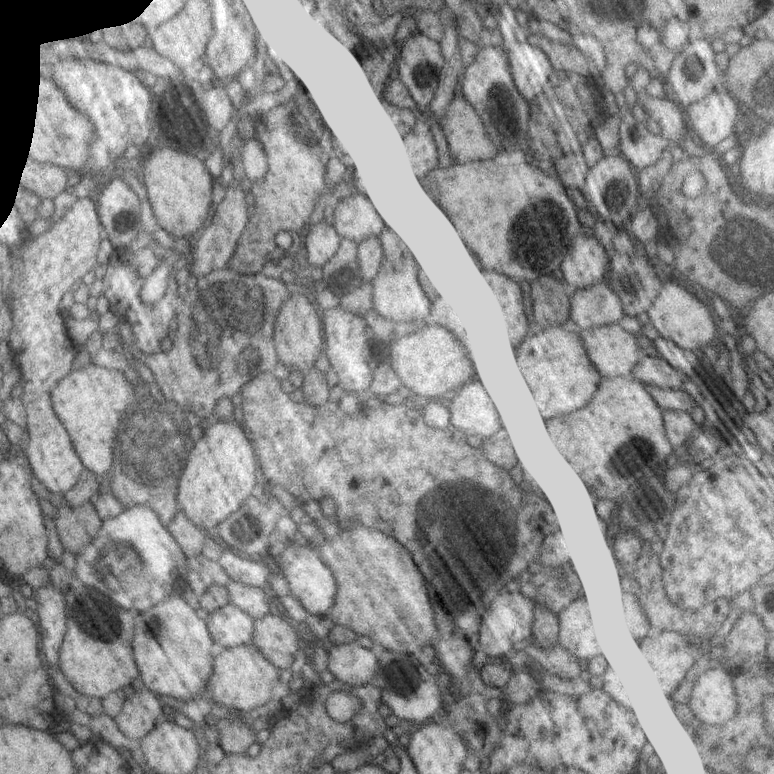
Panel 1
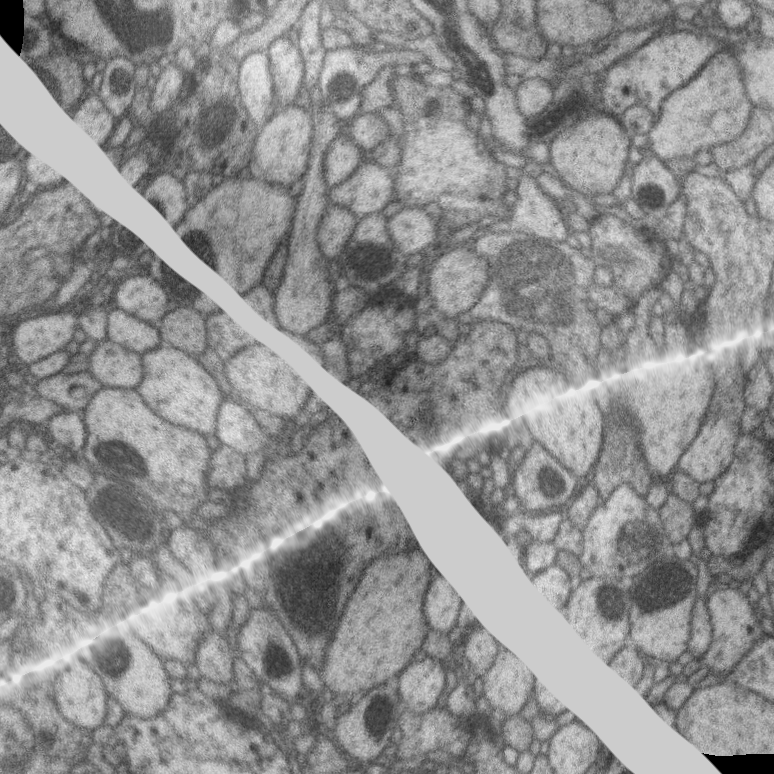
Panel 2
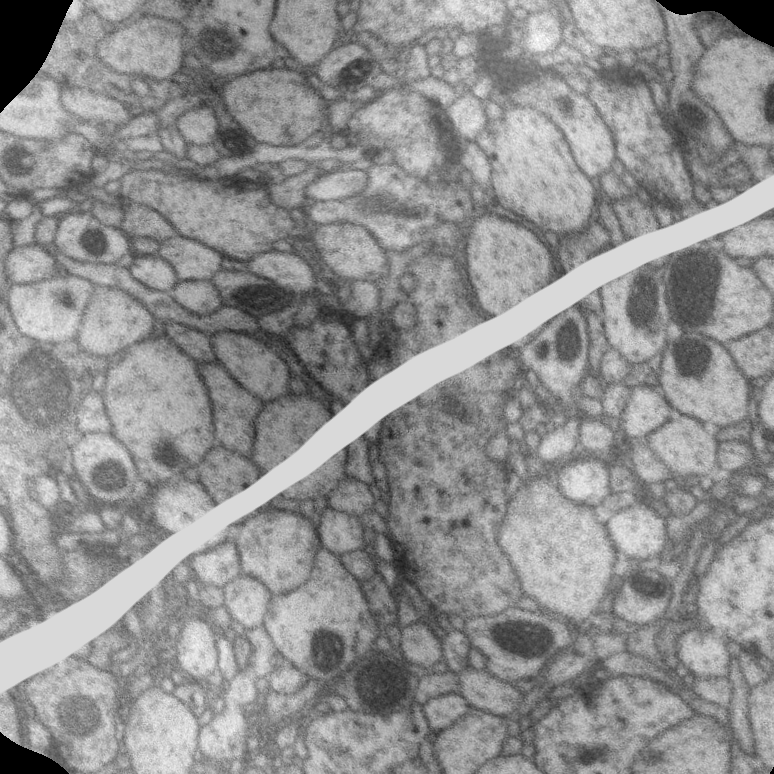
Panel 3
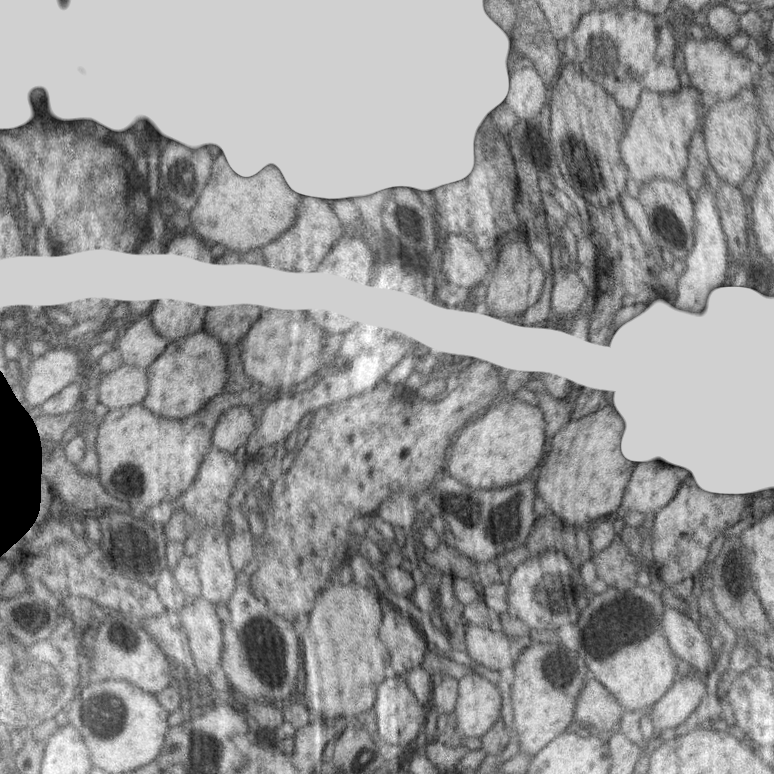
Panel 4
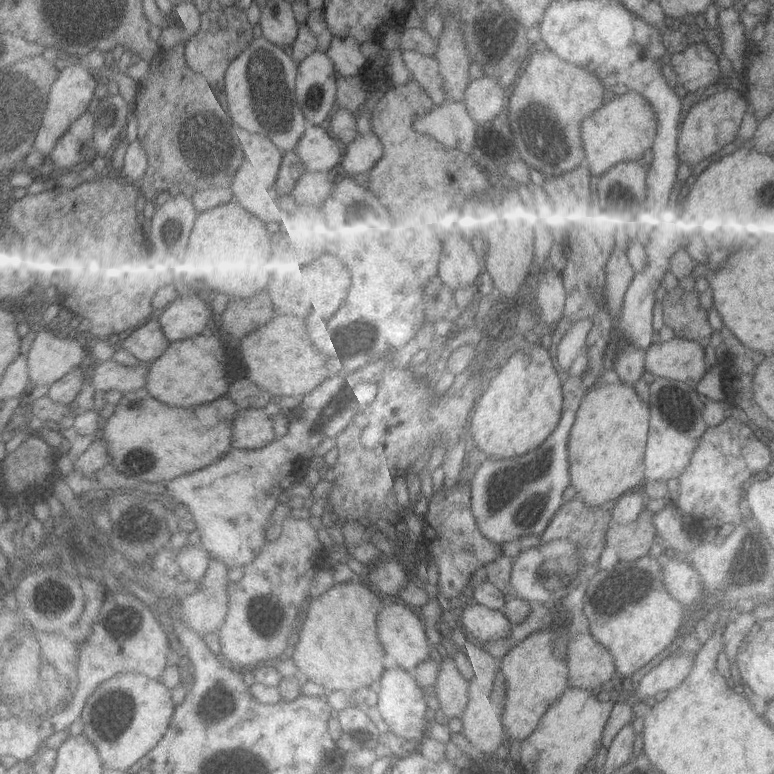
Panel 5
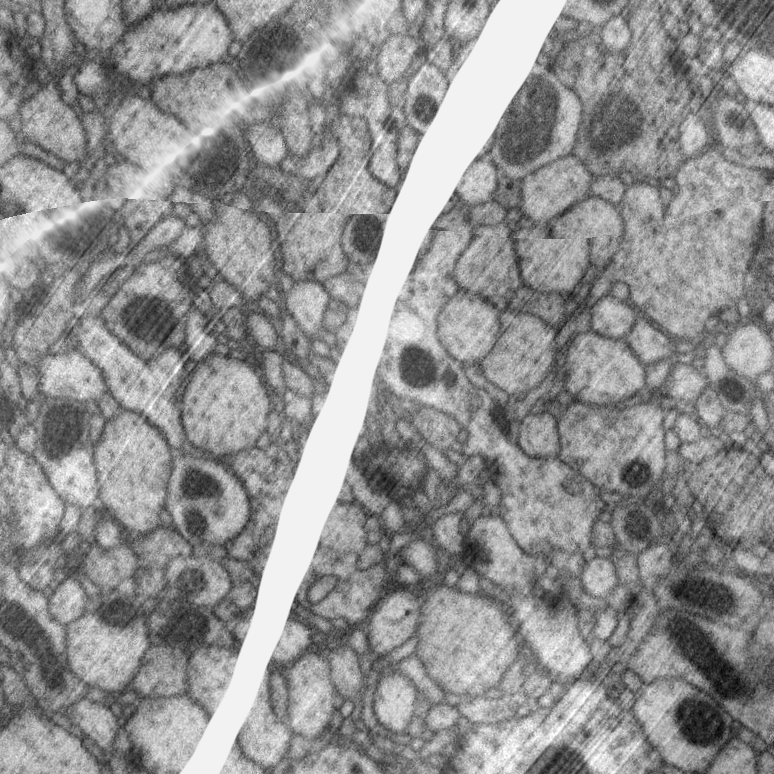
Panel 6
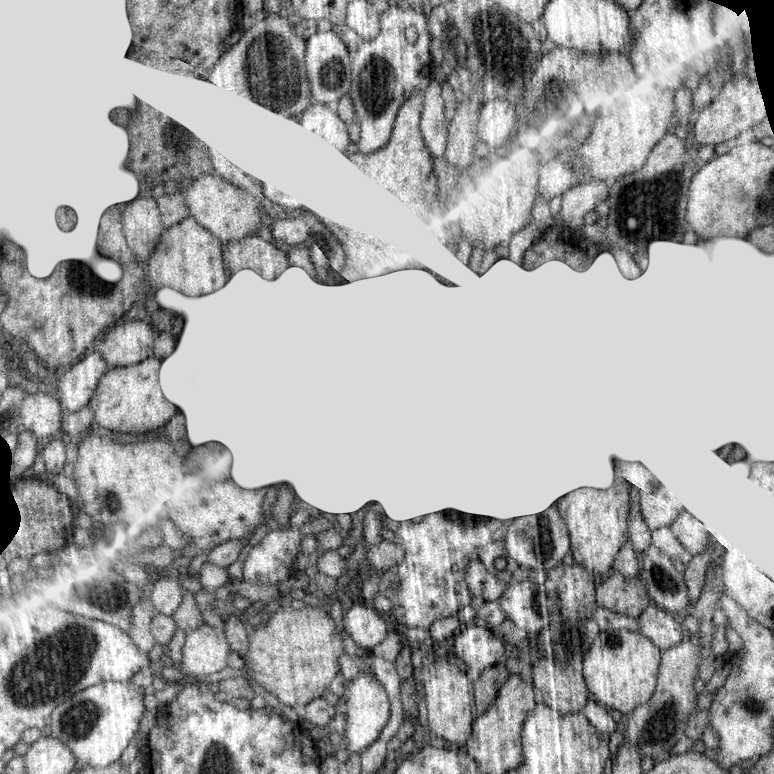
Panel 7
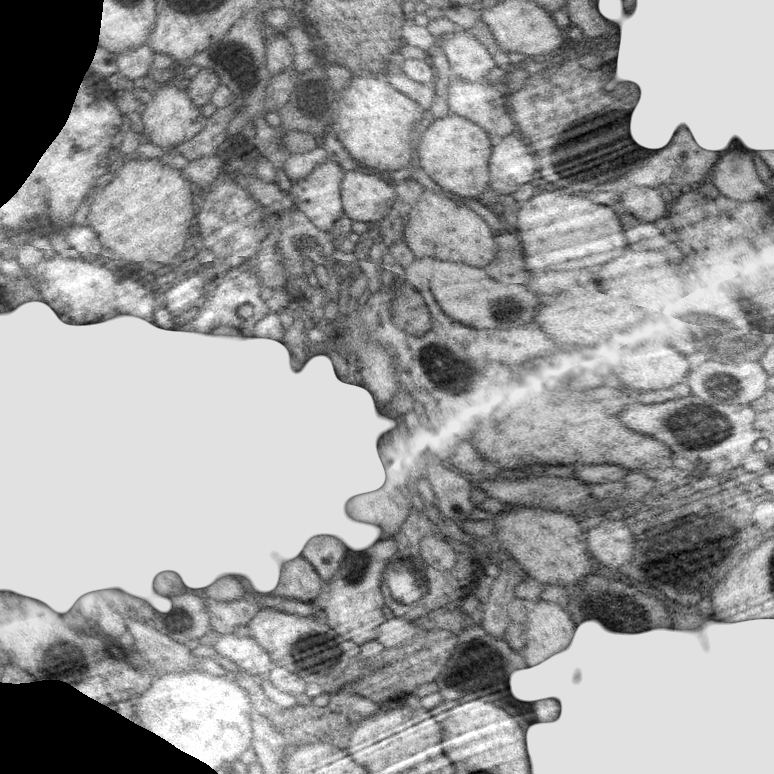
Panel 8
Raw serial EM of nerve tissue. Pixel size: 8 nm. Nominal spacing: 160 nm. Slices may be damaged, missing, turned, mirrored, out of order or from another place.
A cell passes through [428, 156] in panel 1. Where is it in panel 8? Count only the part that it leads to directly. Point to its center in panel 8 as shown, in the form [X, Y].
[658, 368]

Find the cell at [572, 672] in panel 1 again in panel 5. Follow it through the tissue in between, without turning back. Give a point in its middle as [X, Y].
[205, 611]

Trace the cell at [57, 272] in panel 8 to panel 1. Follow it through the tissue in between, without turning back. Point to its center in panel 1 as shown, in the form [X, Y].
[354, 665]

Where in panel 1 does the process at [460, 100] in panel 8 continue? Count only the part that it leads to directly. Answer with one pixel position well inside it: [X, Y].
[598, 305]

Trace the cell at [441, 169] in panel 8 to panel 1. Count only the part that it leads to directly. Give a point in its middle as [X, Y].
[558, 377]

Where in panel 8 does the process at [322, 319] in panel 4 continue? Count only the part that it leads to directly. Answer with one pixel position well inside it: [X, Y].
[480, 299]

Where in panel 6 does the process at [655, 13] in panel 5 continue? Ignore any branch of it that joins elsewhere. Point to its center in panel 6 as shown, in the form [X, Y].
[139, 0]

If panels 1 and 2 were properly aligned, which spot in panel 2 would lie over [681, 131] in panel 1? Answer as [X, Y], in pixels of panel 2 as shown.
[116, 144]

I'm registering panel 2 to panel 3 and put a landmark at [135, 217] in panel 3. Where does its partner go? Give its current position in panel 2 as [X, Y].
[379, 112]

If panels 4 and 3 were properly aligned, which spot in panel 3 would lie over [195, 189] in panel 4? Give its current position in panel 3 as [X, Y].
[125, 473]

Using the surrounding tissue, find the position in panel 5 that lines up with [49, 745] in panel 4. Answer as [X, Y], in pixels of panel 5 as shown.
[64, 743]

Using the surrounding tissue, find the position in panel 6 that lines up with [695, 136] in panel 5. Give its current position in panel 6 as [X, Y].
[65, 137]

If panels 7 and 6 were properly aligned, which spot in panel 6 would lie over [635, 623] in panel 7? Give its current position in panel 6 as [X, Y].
[101, 597]

